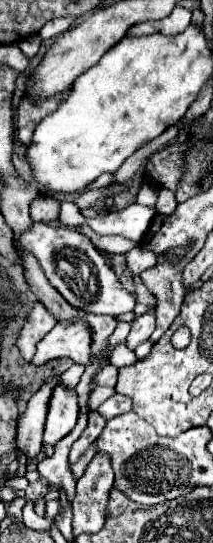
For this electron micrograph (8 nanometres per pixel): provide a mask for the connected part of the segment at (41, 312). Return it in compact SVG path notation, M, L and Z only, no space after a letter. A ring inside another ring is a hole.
M34 303L34 309L30 311L24 327L18 333L16 345L20 349L20 357L24 361L30 361L36 353L36 343L56 325L56 319L50 317L50 313L46 311L46 307L42 307L42 303Z

